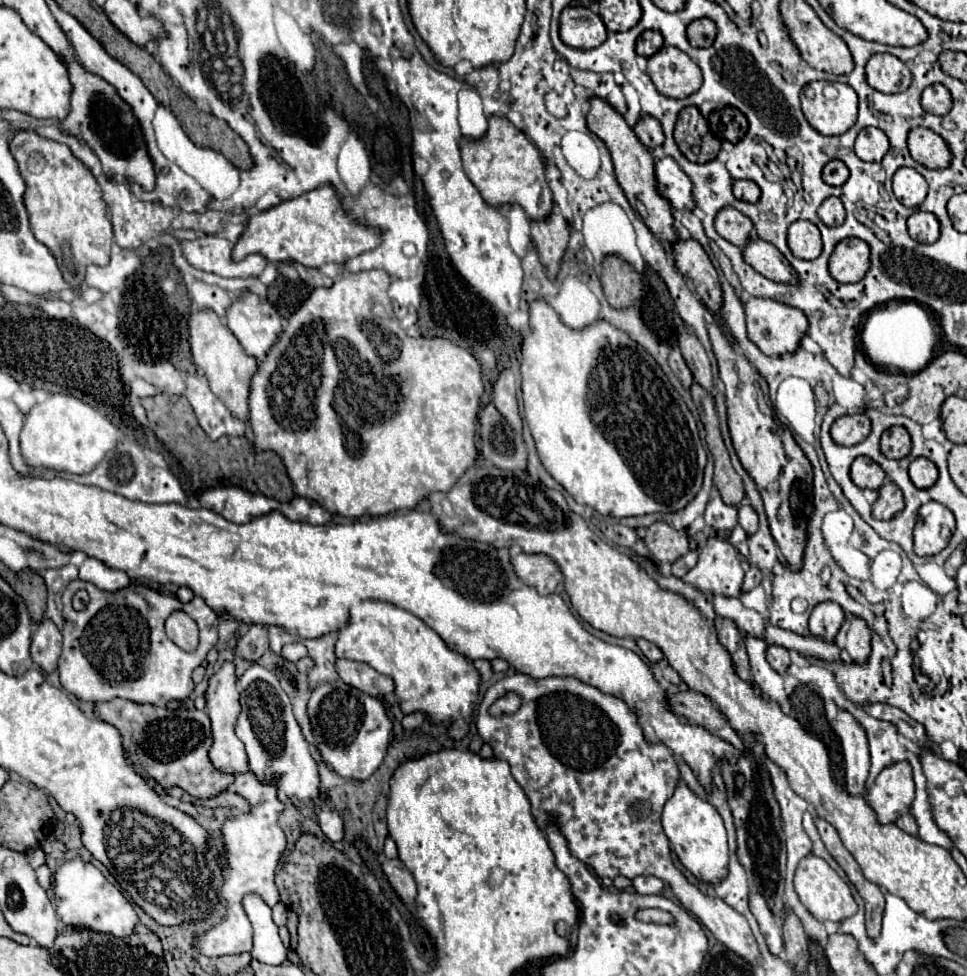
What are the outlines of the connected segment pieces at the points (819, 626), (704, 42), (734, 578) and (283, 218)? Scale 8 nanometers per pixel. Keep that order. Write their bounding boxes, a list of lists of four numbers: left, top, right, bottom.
[[810,601,844,643],[688,19,716,47],[682,537,744,597],[232,185,378,267]]

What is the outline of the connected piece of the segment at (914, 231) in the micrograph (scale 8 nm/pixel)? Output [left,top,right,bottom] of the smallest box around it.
[908,211,940,243]

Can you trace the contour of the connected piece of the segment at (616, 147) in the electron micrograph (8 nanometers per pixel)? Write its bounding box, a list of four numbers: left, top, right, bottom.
[586,97,678,249]

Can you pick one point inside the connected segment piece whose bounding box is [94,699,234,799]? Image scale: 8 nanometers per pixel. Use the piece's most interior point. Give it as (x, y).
(172, 747)

